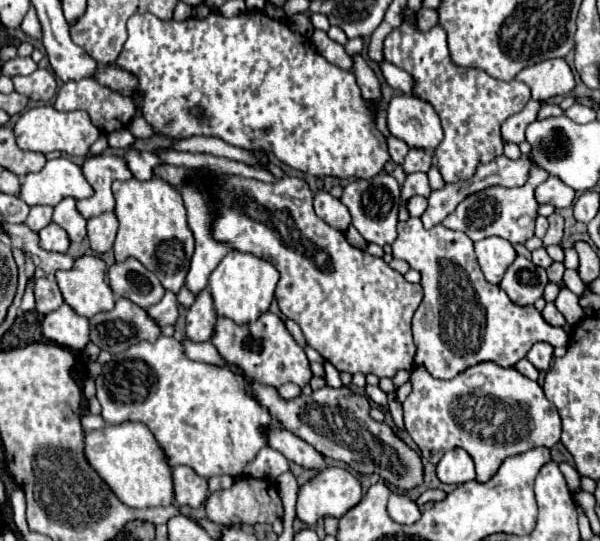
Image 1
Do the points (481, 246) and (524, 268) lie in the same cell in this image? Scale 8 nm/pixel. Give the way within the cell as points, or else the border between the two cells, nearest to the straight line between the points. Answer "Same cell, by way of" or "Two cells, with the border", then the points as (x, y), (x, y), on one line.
Two cells, with the border (500, 284), (508, 267), (512, 265), (517, 256)

